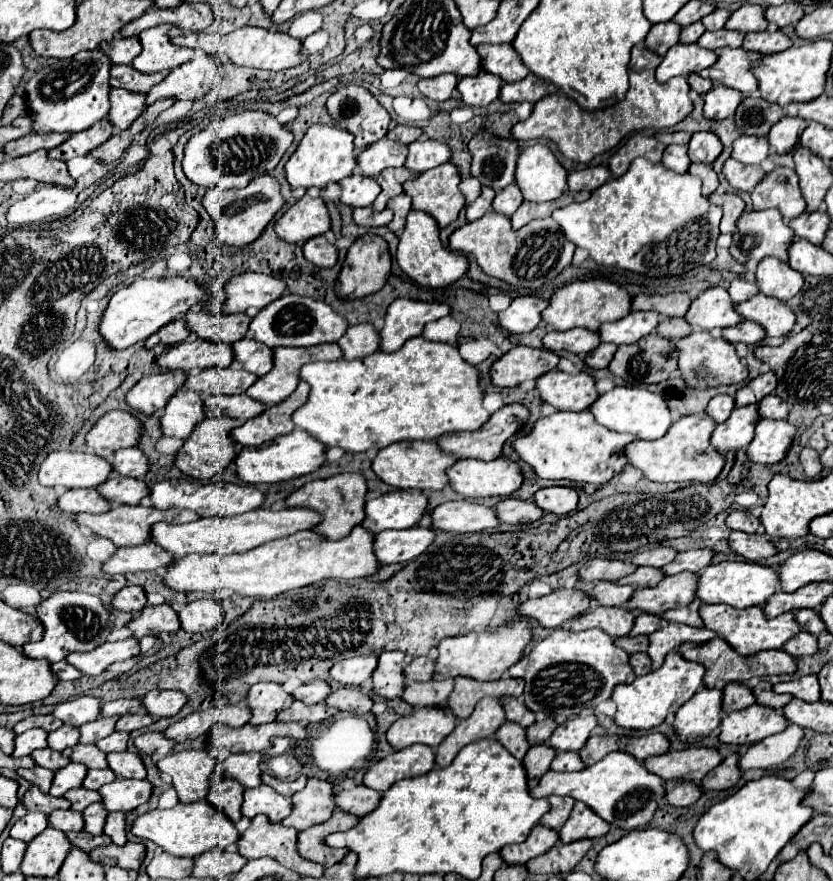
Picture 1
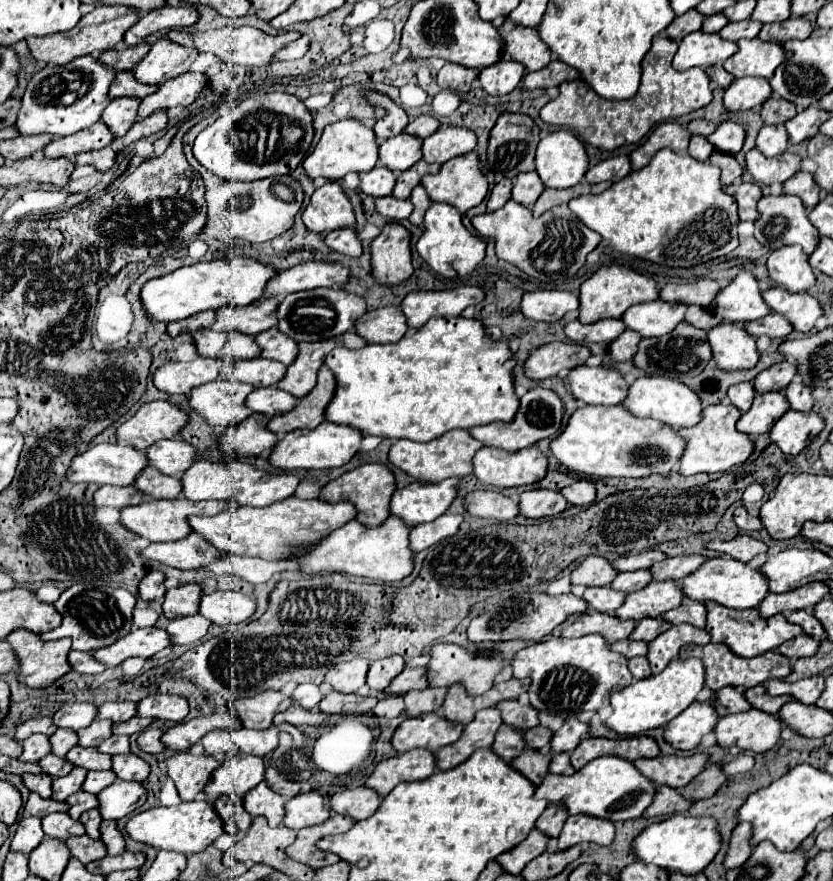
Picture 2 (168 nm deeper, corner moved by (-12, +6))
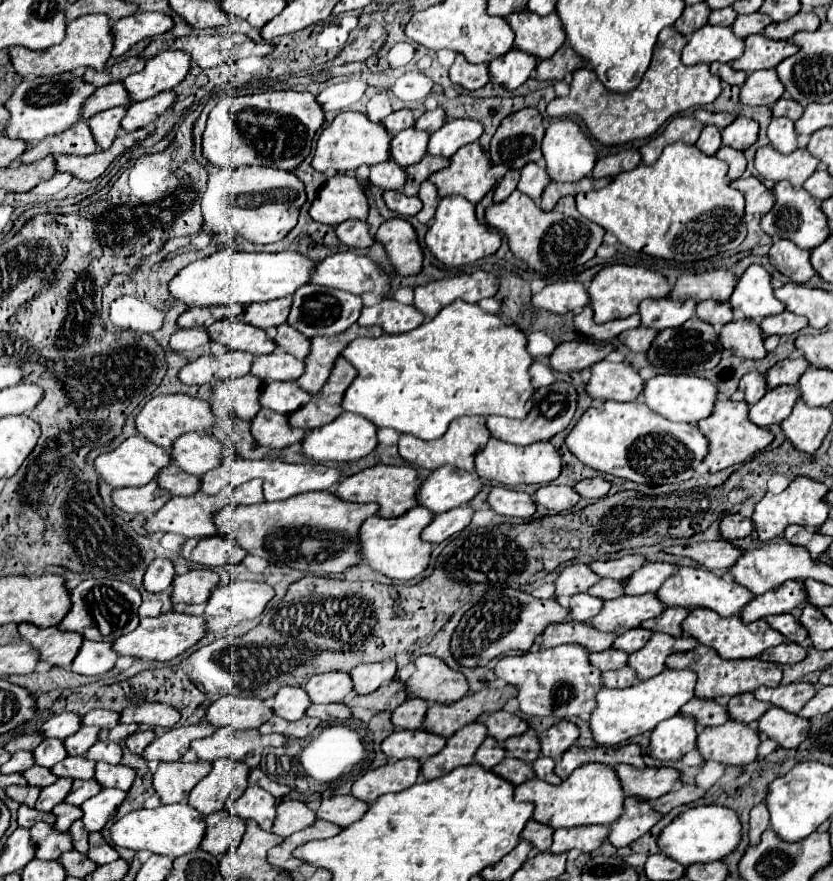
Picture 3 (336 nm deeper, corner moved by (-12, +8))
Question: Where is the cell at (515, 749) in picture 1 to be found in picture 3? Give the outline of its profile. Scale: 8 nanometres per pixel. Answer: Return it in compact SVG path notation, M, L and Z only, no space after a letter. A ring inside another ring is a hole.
M487 737L481 747L475 753L475 763L481 763L481 767L491 769L495 767L501 759L505 757L505 749L501 747L501 743L497 743L493 737Z

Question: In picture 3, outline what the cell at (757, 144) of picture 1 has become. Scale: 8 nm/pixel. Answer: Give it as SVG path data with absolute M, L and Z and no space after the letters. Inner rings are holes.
M787 117L773 119L767 129L771 145L781 153L793 153L797 149L797 133L793 127L793 121Z

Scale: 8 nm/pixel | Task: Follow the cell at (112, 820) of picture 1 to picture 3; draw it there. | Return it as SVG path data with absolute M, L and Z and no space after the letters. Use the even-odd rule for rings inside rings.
M97 831L97 833L89 835L89 853L87 853L87 857L93 859L93 863L97 863L97 865L105 865L105 863L111 863L111 861L119 859L119 853Z

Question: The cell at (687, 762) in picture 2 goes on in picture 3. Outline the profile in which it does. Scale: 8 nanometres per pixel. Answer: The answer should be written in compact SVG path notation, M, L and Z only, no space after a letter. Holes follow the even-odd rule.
M617 765L615 771L621 779L625 797L637 797L639 801L651 803L679 785L679 771L671 767L635 769L631 765Z

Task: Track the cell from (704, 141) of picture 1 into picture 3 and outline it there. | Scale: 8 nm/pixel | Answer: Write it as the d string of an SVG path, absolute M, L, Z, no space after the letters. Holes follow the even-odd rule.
M737 117L729 127L721 131L721 137L723 137L723 145L745 151L759 137L759 123L749 117Z

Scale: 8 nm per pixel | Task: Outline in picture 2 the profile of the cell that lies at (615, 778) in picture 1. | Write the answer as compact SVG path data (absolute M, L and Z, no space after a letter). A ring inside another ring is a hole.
M597 757L589 761L583 769L579 769L573 775L555 775L549 773L543 783L535 789L535 799L545 799L549 803L561 801L567 805L569 815L587 813L593 817L603 817L609 821L625 821L625 819L637 819L645 813L647 805L655 797L657 783L649 781L635 765L633 761L625 761L621 757Z

